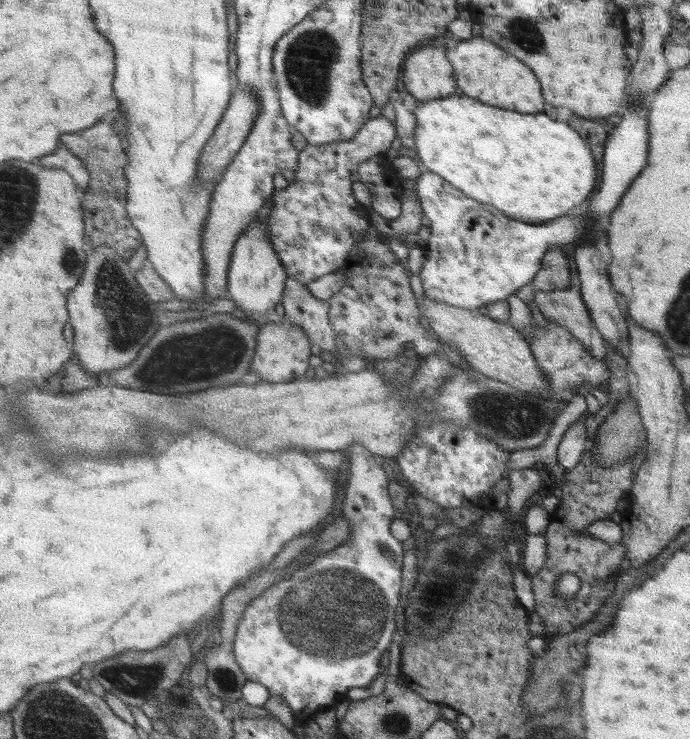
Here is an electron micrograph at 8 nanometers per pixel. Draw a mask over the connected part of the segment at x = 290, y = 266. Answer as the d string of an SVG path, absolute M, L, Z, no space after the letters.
M381 114L367 122L353 139L340 142L331 142L327 145L306 145L299 156L299 165L294 169L294 182L287 187L275 191L270 208L270 220L268 220L268 237L272 239L275 253L279 255L280 262L284 264L288 272L288 278L308 284L317 278L342 267L351 250L355 249L358 241L364 240L368 226L368 218L360 216L360 210L354 208L358 204L352 194L352 182L350 174L359 170L359 164L369 158L386 151L391 142L398 136L394 123Z

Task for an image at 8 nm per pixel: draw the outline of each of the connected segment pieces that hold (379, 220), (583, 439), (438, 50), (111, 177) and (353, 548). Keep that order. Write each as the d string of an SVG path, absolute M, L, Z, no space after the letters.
M405 193L403 198L403 213L399 218L388 220L380 216L377 212L372 213L372 225L377 230L382 230L384 234L392 234L402 238L405 235L416 234L422 225L423 209L418 197Z
M583 419L572 423L563 434L557 448L556 463L569 471L578 464L582 455L589 448L590 440L585 431Z
M431 42L413 50L404 62L404 84L408 92L418 101L434 100L450 96L457 92L454 80L454 66L448 58L447 47L440 43Z
M105 119L91 128L64 134L60 142L83 162L90 173L91 181L83 201L84 222L87 225L84 238L89 248L107 244L128 261L136 258L136 254L140 254L140 246L144 246L144 238L127 218L128 161L121 137L113 129L109 119Z
M352 443L347 446L349 457L345 462L348 466L348 482L346 482L346 494L342 502L342 516L341 519L349 522L350 532L347 534L346 540L341 542L336 548L325 551L321 557L312 561L309 565L304 566L303 569L294 572L290 578L280 580L280 582L268 587L262 591L260 596L253 598L250 604L244 609L242 618L238 623L234 638L233 638L233 653L235 654L236 662L246 675L248 682L256 682L266 686L270 696L280 696L288 708L292 710L294 718L300 721L305 721L312 718L314 714L322 711L322 708L334 707L334 694L340 698L348 692L348 688L369 688L372 680L376 678L376 674L380 672L380 654L386 652L386 648L390 646L392 634L394 634L394 610L398 606L398 596L400 592L400 578L402 578L402 558L404 558L404 550L402 544L390 534L390 522L394 520L393 504L390 504L391 496L388 496L388 478L384 474L384 470L376 464L376 460L370 456L370 451L360 443Z

